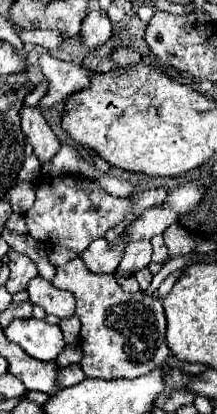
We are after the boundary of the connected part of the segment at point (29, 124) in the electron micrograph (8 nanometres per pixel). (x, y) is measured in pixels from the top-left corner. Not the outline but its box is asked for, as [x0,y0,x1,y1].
[20,106,60,162]

